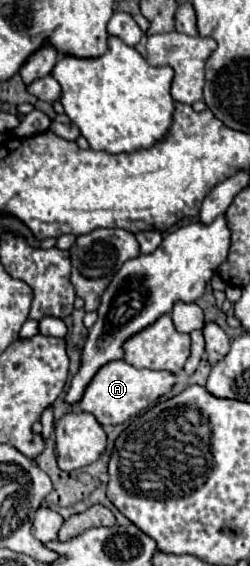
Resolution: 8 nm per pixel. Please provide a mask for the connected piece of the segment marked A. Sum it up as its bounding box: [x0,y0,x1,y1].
[77,361,175,425]

